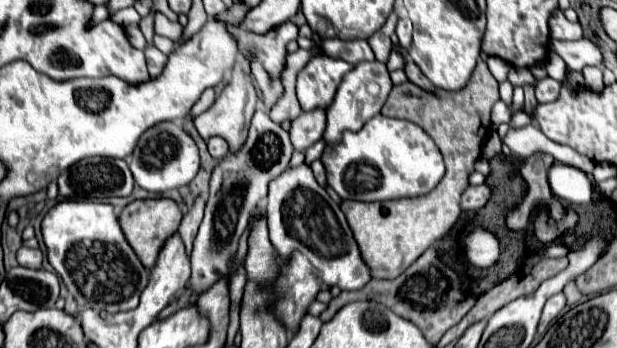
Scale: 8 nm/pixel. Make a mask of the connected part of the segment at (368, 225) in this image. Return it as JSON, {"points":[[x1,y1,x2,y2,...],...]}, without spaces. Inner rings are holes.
{"points":[[483,59,477,63,469,83,459,91,439,91,435,97,409,81,391,89,381,113,419,125,439,147,447,171,441,183,427,195,377,203,341,203,373,277,393,279,401,275,421,253,425,253,425,249,453,229,461,215,461,195,469,187,469,175,475,171,475,161,481,157,481,143,491,127,489,113,495,101,499,101,499,85]]}

